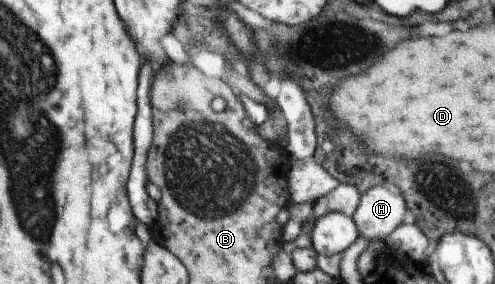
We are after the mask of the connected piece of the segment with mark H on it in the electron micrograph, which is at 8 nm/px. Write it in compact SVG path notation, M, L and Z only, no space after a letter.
M379 185L369 189L358 203L352 220L357 226L359 237L368 240L382 240L403 224L406 205L401 192L395 193L393 187Z

